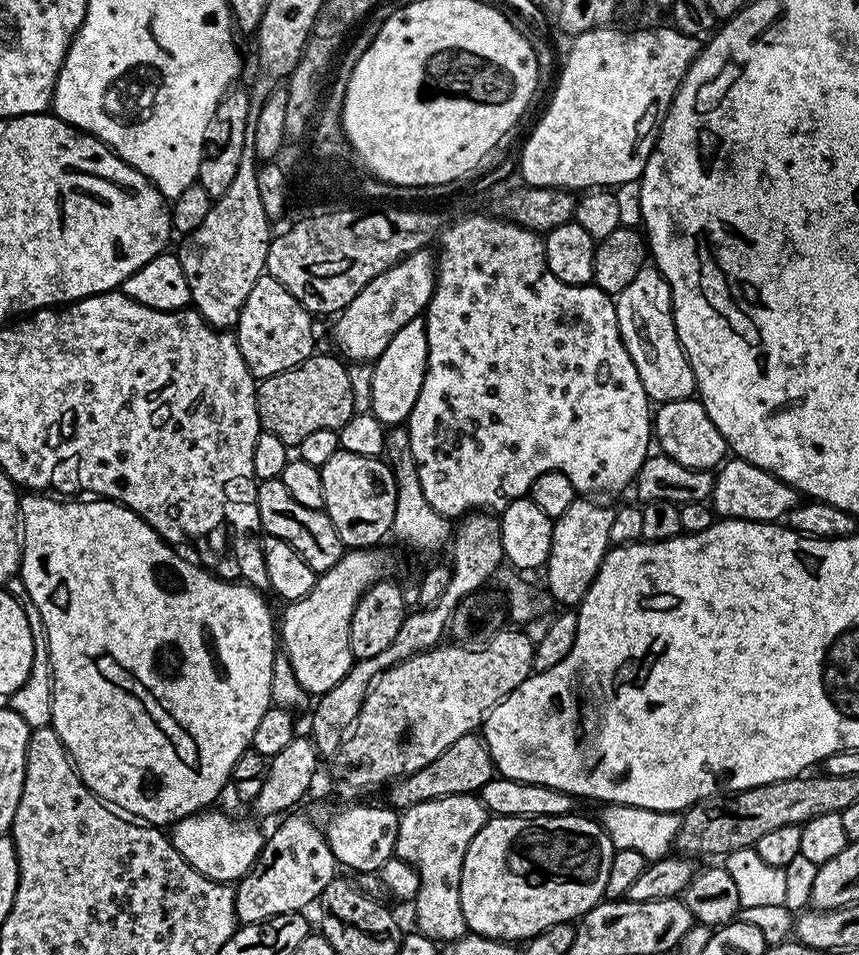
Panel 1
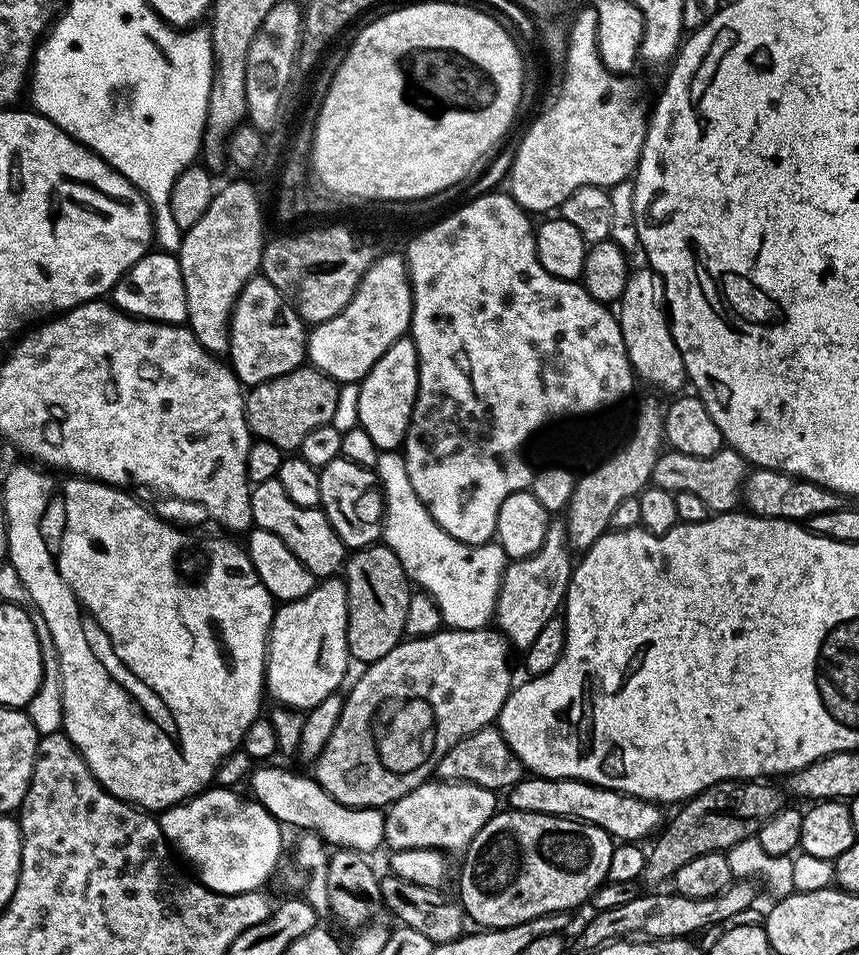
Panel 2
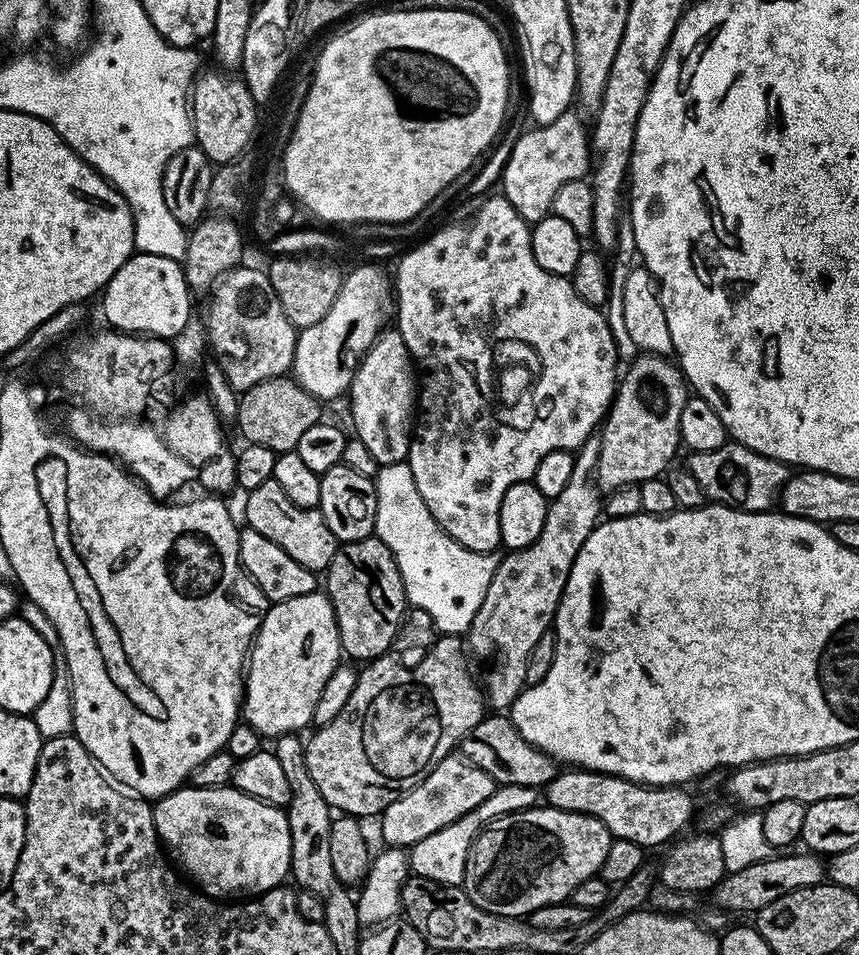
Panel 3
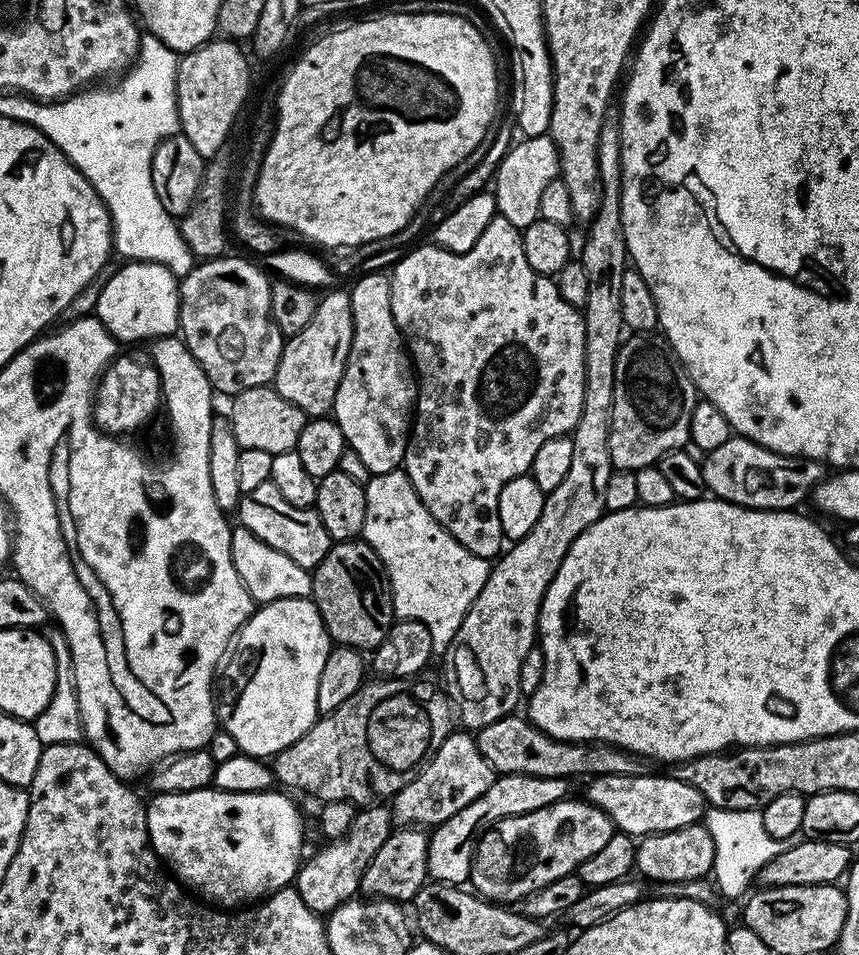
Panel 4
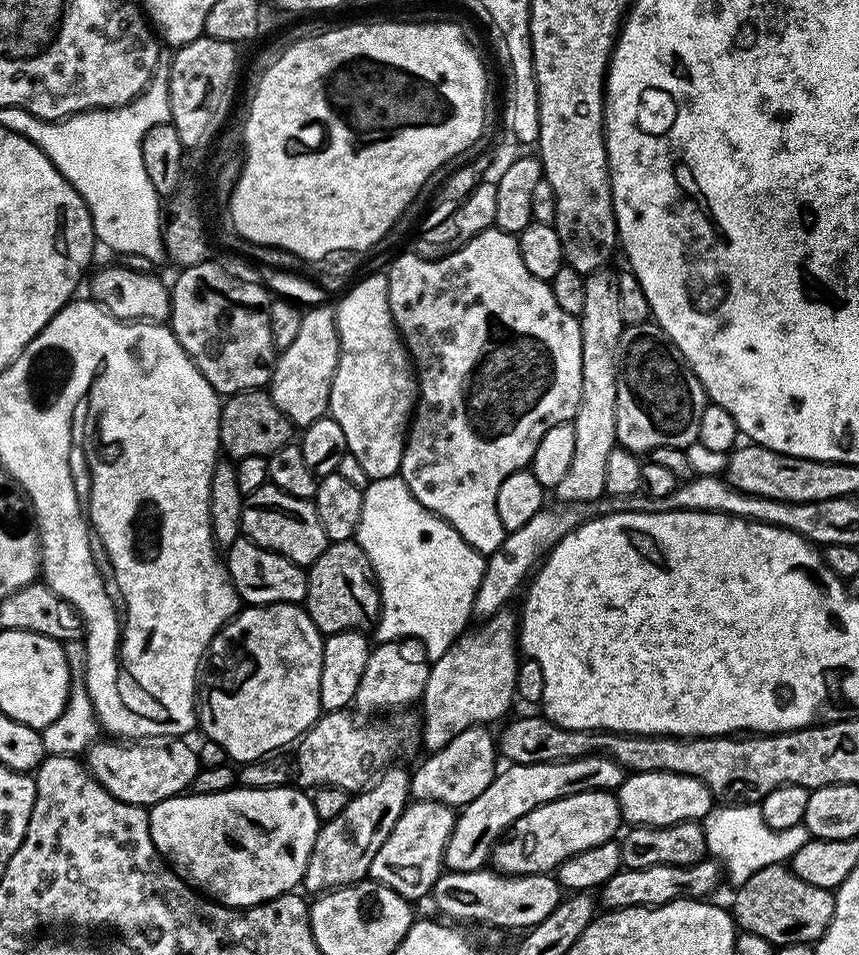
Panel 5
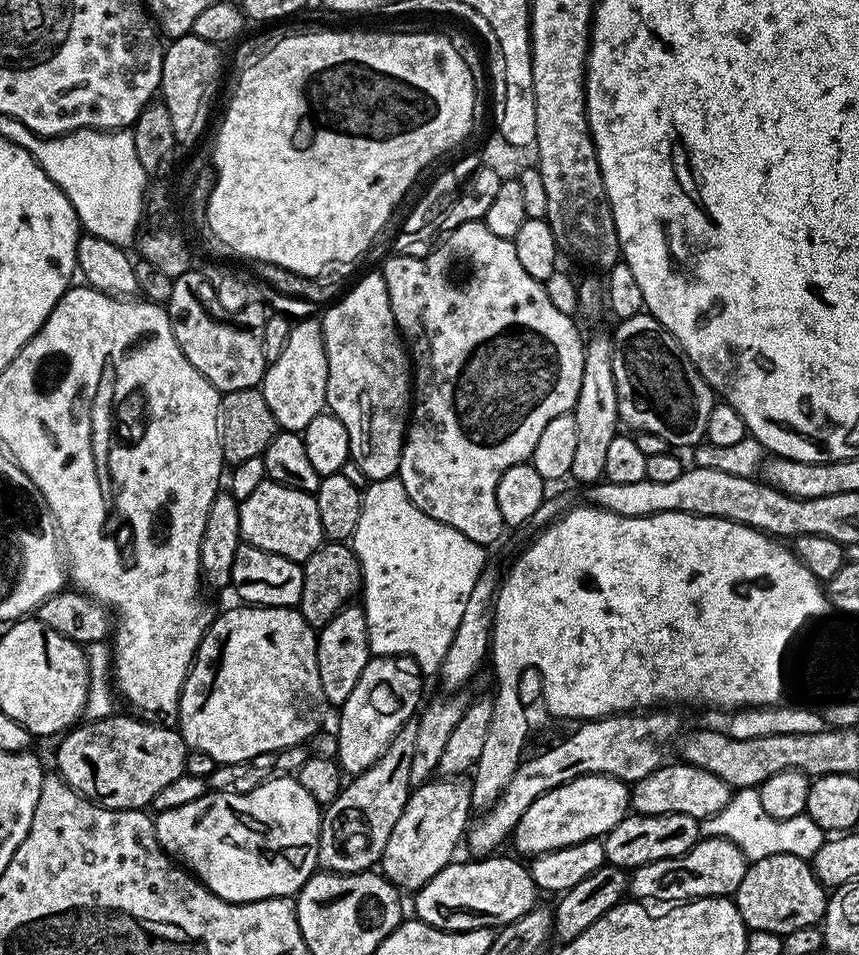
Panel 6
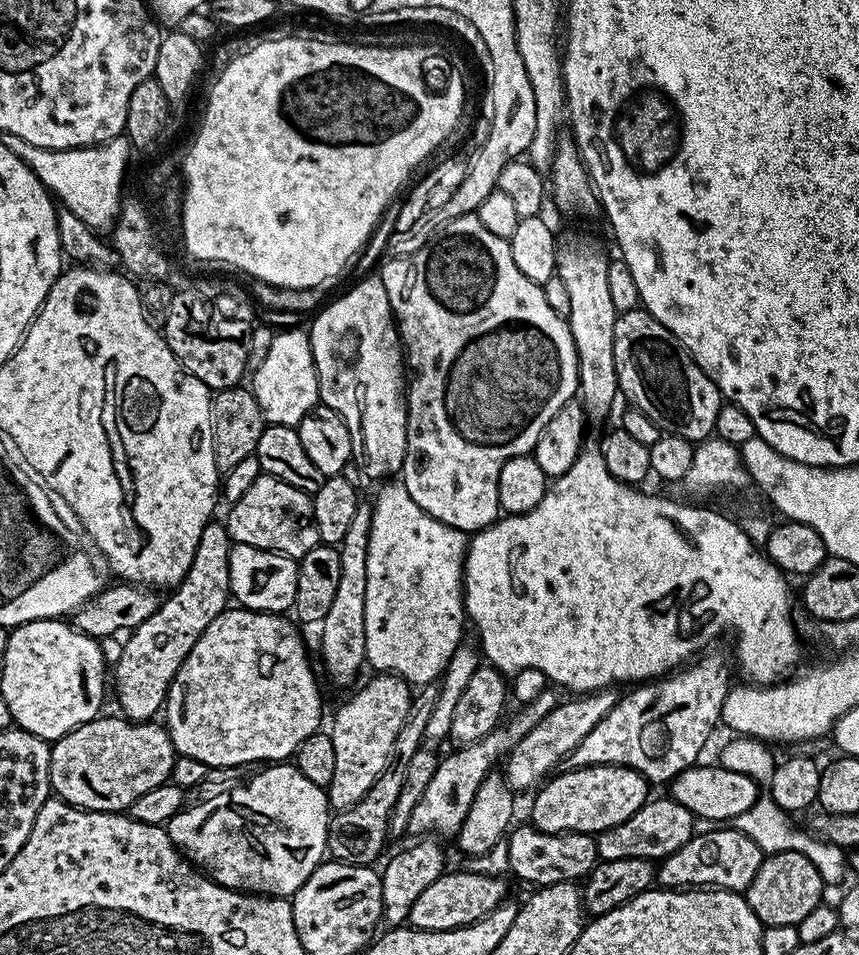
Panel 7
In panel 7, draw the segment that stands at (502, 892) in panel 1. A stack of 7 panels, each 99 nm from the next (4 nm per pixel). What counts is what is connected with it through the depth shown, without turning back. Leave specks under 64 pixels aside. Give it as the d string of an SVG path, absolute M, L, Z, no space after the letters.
M607 764L597 768L564 770L553 775L535 793L537 796L532 800L530 824L531 827L543 832L599 834L608 828L618 826L618 822L626 822L630 814L634 814L643 804L647 804L650 799L648 791L648 781L633 768Z

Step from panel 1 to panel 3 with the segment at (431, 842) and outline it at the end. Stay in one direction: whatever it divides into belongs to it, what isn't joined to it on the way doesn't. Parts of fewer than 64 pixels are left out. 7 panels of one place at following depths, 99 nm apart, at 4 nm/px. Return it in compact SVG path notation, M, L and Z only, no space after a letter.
M453 754L442 758L438 766L418 786L414 786L409 792L402 792L396 801L390 802L386 810L380 813L378 823L380 823L380 836L384 839L385 845L393 848L409 849L422 838L427 838L429 834L434 834L434 830L442 830L450 826L450 822L458 822L470 810L474 810L490 794L496 792L498 785L486 770L478 770L465 760L463 755Z

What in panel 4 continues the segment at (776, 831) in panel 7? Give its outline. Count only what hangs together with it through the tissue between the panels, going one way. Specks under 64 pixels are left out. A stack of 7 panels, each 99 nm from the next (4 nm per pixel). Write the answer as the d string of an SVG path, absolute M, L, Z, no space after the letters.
M709 807L702 823L710 830L710 838L714 838L714 866L710 873L711 879L716 879L717 890L728 900L739 901L749 891L748 886L753 885L762 866L766 866L770 858L788 849L789 841L770 838L770 834L766 834L760 810Z

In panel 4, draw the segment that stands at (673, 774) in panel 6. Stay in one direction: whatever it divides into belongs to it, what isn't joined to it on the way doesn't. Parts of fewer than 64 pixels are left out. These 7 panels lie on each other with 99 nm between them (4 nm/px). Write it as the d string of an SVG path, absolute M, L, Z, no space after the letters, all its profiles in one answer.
M671 774L650 776L594 776L587 781L587 803L605 812L612 820L613 829L633 838L643 838L653 832L669 832L682 826L703 821L706 815L704 796L686 782L678 782Z

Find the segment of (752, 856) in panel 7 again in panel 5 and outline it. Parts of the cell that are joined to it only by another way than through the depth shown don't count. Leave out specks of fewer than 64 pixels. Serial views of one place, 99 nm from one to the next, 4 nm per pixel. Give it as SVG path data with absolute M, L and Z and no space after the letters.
M711 858L699 860L697 864L686 866L646 866L645 868L625 868L615 872L604 887L599 889L598 900L605 909L651 908L657 904L669 904L671 900L690 900L711 897L716 883L722 880L722 869Z

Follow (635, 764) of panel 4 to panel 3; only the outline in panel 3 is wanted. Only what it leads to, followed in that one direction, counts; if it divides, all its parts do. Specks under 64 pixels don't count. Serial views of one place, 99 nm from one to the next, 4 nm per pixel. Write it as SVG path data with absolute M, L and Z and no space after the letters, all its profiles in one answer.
M504 714L485 715L484 719L478 722L478 726L474 726L474 730L464 736L458 748L465 760L478 766L478 770L486 770L486 774L490 774L490 778L494 778L497 785L530 786L543 790L558 771L558 761L526 742L526 738L518 734L512 719Z

